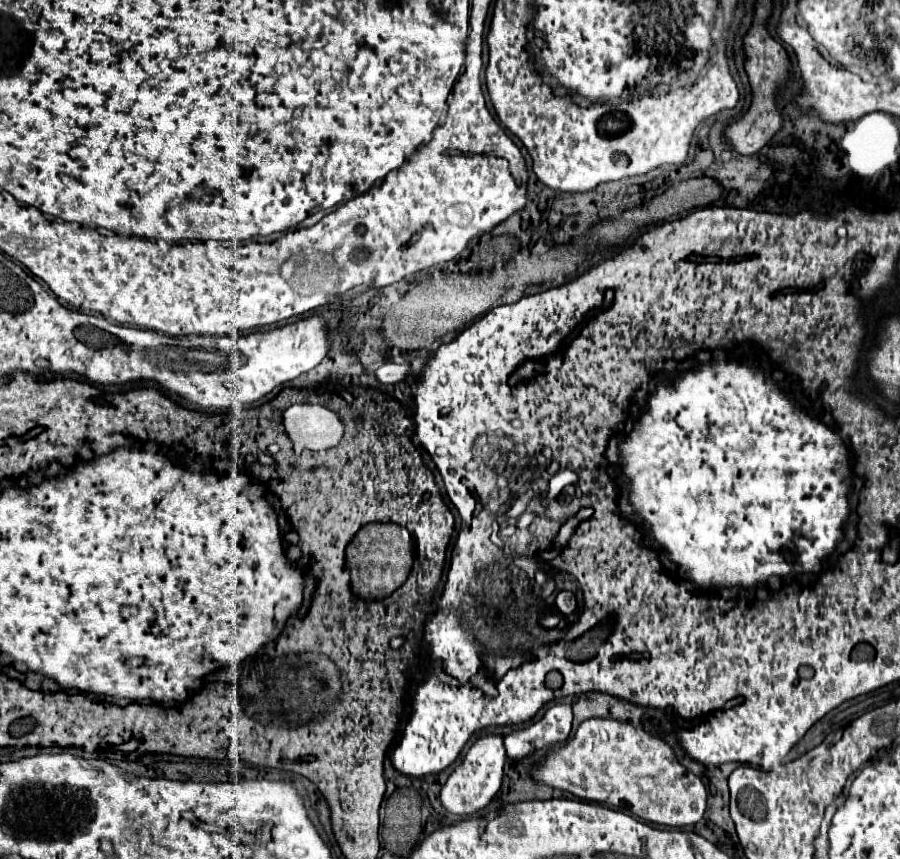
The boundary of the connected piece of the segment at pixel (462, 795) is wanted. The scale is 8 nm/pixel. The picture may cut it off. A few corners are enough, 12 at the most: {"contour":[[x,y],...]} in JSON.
{"contour":[[480,737],[440,791],[452,815],[474,815],[498,793],[502,737]]}

